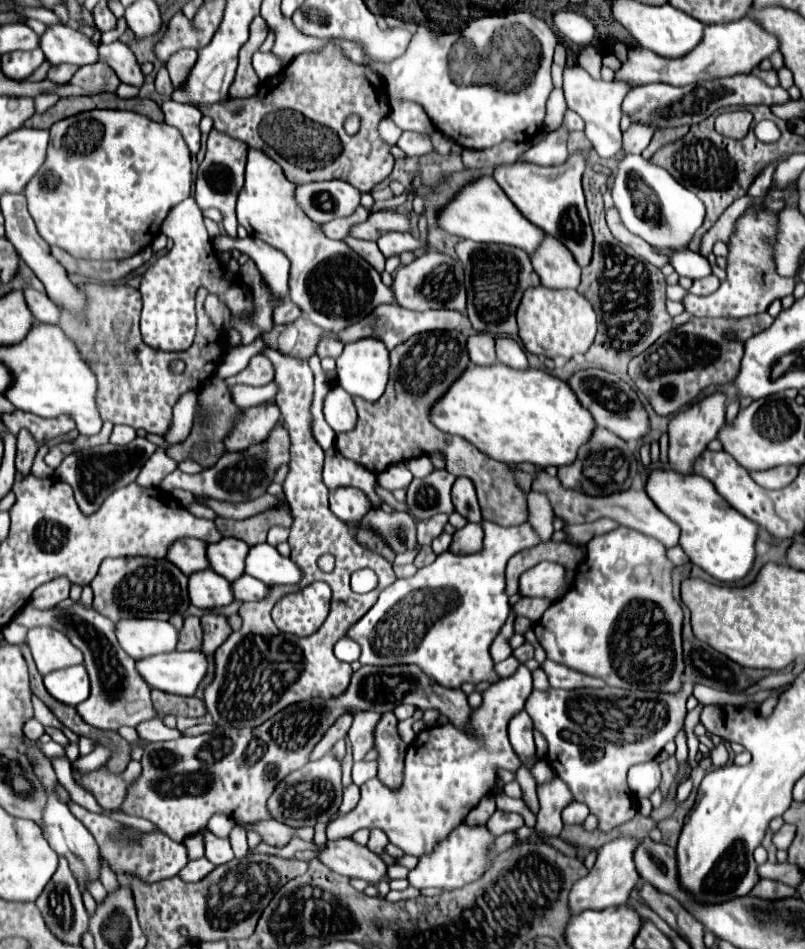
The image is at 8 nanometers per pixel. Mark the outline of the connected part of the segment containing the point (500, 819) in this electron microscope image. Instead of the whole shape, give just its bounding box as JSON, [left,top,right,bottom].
[487,810,525,836]

